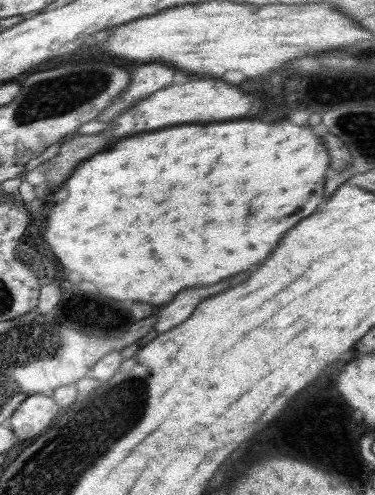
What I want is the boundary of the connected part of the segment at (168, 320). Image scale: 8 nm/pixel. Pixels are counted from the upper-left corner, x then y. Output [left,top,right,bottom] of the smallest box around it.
[155,272,245,332]

